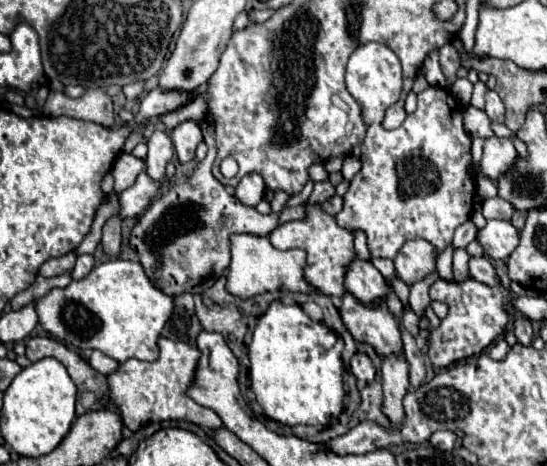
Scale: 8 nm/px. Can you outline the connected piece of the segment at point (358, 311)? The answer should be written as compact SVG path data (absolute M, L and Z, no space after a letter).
M350 292L342 296L340 316L344 326L358 342L372 344L380 356L398 354L402 350L398 320L390 314L384 300L374 300L372 306L362 304Z

